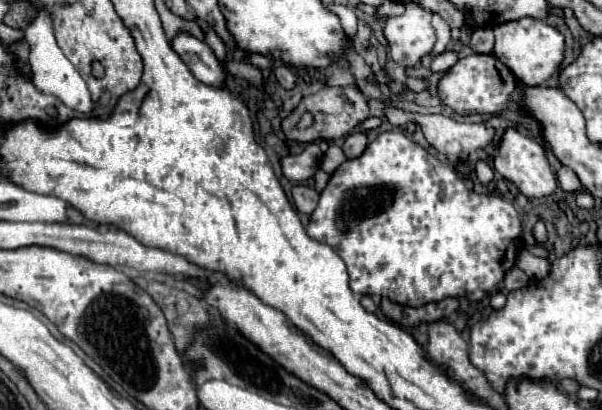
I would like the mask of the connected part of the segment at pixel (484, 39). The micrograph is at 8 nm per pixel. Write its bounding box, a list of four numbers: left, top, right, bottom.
[470,27,494,53]

